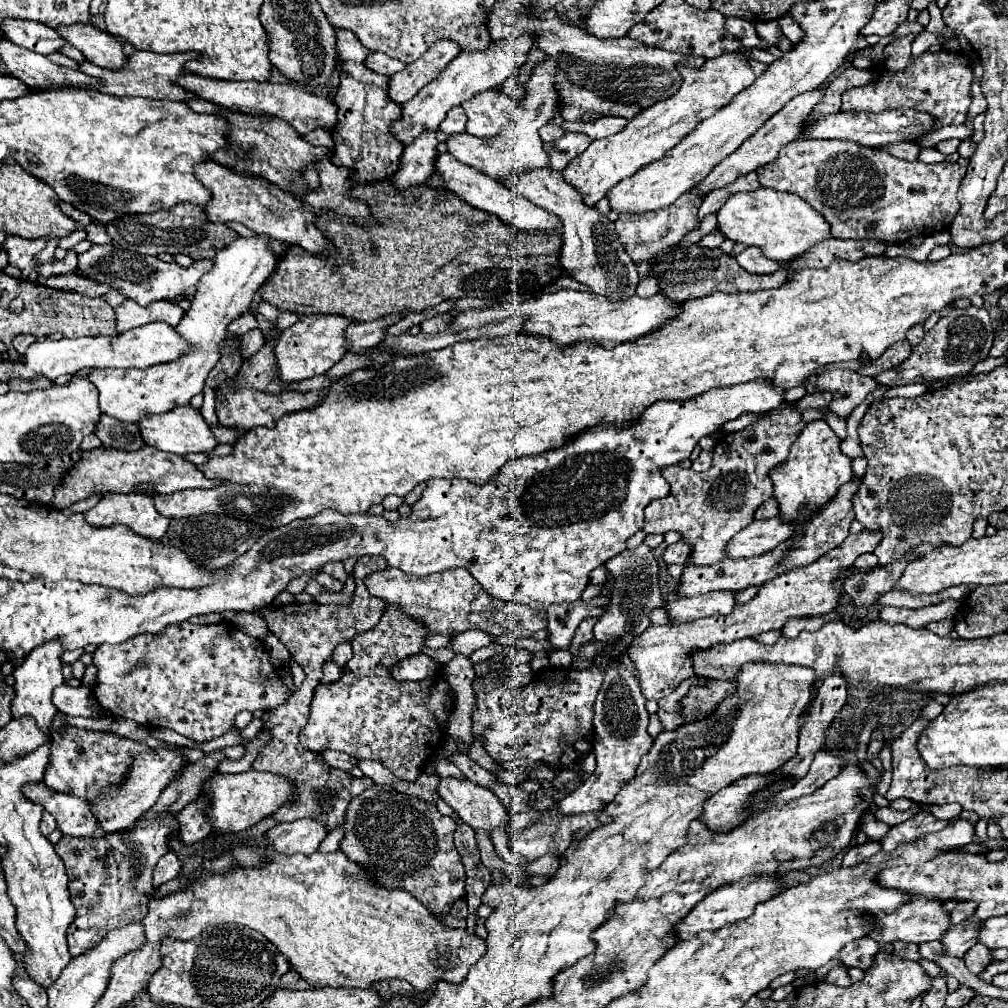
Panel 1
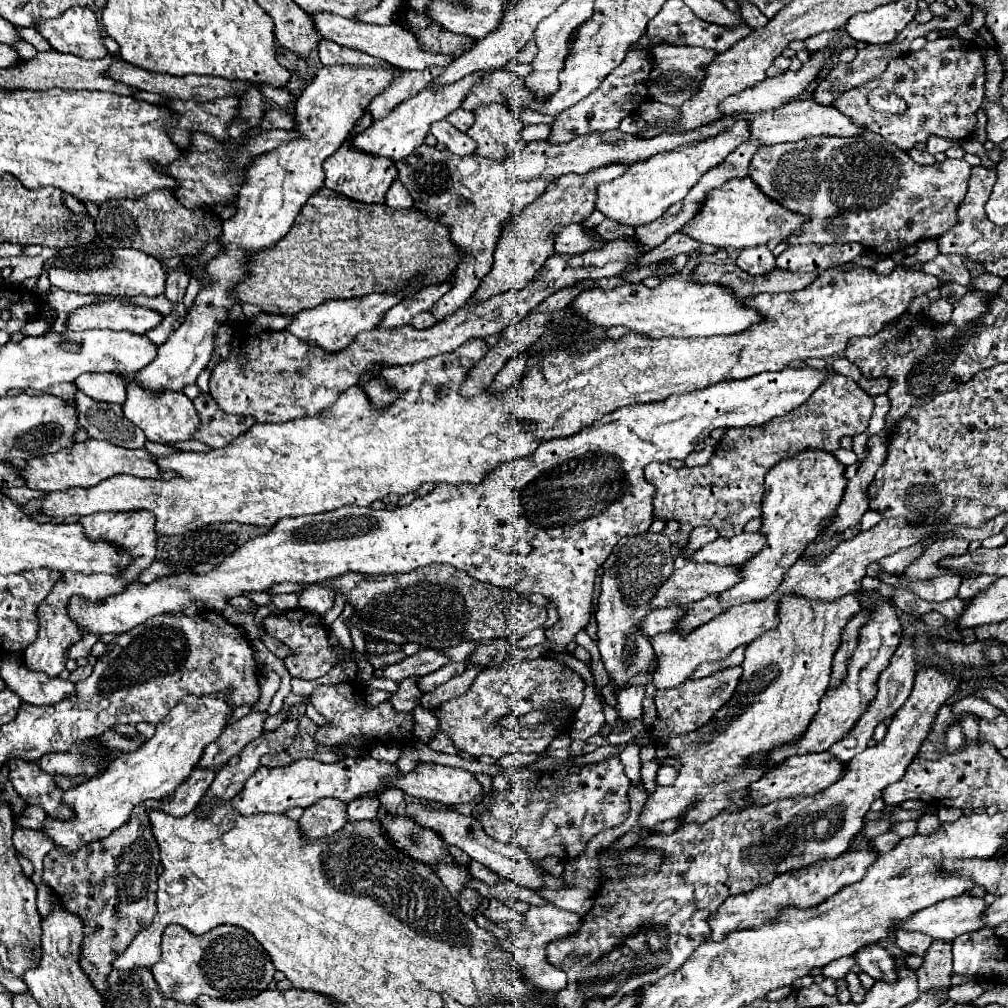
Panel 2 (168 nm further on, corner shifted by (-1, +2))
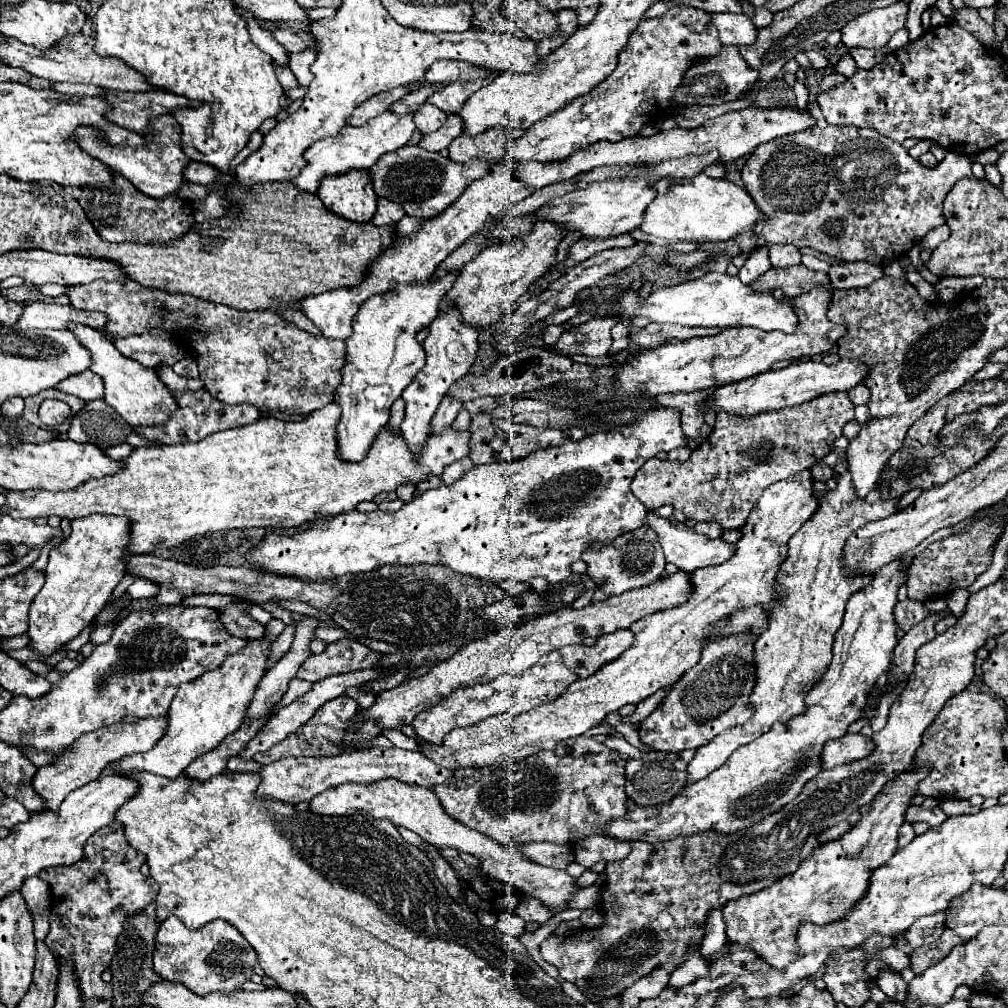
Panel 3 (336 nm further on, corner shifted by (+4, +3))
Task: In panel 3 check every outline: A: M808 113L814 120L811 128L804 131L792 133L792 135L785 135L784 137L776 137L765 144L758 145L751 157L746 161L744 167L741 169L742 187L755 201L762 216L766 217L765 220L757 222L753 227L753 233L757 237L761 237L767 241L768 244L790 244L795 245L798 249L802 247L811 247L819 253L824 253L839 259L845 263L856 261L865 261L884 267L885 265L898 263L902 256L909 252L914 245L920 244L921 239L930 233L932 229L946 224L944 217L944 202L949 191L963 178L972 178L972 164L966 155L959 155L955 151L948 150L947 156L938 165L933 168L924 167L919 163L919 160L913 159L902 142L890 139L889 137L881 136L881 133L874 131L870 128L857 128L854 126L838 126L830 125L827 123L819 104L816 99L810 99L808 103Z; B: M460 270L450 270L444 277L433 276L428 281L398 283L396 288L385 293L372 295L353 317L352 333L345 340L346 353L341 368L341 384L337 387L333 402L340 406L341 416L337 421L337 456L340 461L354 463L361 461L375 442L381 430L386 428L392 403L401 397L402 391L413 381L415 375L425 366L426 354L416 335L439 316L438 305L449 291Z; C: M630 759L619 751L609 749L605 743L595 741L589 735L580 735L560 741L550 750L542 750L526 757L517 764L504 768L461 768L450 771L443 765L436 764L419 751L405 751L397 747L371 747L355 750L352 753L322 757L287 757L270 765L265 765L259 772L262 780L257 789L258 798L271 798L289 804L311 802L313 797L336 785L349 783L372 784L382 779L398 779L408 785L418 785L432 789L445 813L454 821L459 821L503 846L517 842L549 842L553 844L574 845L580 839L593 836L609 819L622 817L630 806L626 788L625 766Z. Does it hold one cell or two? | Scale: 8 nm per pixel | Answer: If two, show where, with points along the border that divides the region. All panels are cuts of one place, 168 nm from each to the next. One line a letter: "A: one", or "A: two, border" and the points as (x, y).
A: one
B: one
C: two, border (452, 772), (448, 781), (435, 784), (432, 788)

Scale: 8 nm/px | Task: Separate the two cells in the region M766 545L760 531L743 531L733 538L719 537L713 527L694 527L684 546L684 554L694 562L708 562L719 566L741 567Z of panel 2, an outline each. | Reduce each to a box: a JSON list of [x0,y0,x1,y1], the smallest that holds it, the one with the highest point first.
[[684,526,719,556],[689,531,766,567]]

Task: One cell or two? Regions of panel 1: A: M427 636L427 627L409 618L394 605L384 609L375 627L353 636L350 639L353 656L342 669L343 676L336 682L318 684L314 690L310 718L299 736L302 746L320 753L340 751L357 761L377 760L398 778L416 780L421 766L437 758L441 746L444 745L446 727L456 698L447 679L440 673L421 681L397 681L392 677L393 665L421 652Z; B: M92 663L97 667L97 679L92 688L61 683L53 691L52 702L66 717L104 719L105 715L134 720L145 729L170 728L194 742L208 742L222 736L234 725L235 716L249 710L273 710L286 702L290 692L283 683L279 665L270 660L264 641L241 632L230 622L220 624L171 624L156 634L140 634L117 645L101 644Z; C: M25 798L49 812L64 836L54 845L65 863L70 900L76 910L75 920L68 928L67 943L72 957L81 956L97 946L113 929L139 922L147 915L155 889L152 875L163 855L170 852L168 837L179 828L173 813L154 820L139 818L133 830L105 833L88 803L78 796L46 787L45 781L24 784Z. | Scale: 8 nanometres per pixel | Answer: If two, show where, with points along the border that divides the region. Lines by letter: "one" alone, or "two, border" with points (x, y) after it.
A: one
B: two, border (92, 689), (93, 696), (105, 714)
C: two, border (64, 835), (89, 837), (106, 835)

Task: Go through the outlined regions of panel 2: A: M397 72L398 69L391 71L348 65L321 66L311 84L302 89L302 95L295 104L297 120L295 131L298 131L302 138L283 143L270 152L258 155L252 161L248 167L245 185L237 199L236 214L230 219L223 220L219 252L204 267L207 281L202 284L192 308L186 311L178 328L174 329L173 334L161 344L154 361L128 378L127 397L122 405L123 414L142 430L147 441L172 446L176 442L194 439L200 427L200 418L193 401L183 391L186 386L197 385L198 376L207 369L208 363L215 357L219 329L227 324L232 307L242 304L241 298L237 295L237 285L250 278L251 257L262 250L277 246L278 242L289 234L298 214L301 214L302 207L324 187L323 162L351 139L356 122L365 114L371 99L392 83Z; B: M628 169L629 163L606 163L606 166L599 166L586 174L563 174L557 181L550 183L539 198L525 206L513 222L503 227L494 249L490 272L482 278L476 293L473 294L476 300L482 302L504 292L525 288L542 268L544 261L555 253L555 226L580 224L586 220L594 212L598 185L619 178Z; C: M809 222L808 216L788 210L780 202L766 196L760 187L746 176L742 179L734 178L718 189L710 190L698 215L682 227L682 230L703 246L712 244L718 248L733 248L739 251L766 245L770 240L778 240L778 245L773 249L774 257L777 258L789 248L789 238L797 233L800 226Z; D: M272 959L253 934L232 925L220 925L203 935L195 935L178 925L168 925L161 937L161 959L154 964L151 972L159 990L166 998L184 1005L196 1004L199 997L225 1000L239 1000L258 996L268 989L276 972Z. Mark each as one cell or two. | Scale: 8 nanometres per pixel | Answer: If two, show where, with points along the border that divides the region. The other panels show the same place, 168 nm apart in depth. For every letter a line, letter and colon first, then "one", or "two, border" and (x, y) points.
A: two, border (131, 377), (148, 396), (156, 396), (169, 390), (182, 393)
B: one
C: one
D: one

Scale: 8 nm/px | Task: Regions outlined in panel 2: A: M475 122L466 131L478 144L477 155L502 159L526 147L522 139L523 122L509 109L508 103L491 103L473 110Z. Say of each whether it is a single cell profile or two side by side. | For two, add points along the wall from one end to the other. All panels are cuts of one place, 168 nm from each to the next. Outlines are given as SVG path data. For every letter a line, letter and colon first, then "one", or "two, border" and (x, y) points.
A: one

